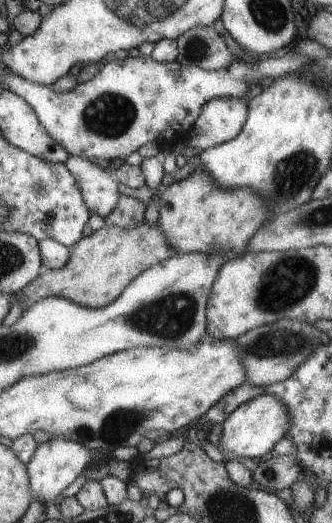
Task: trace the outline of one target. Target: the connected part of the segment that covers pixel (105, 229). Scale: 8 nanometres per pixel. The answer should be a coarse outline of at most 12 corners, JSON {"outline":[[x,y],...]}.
{"outline":[[159,222],[104,225],[21,290],[108,306],[178,254]]}

